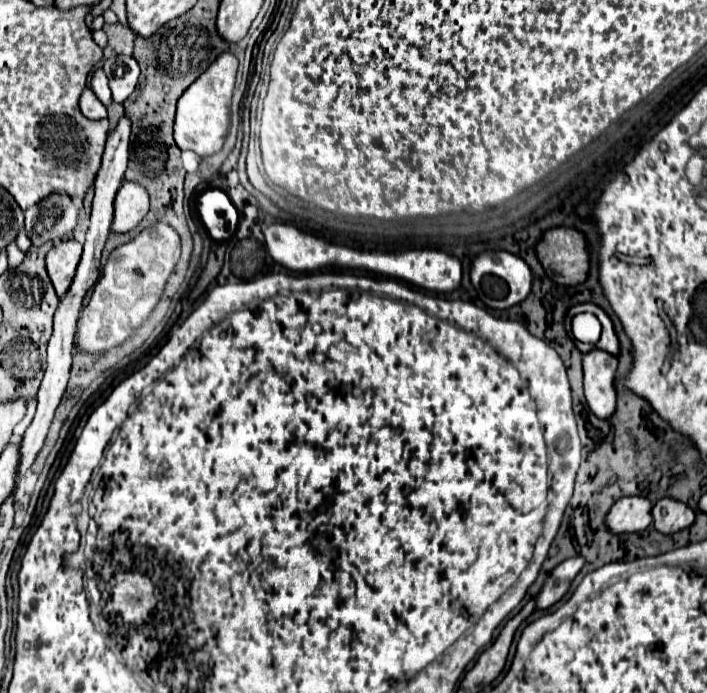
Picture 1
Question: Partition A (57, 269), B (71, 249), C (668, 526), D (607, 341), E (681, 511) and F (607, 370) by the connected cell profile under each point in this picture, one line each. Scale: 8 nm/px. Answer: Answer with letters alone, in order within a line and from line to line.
A B
C E
D
F

